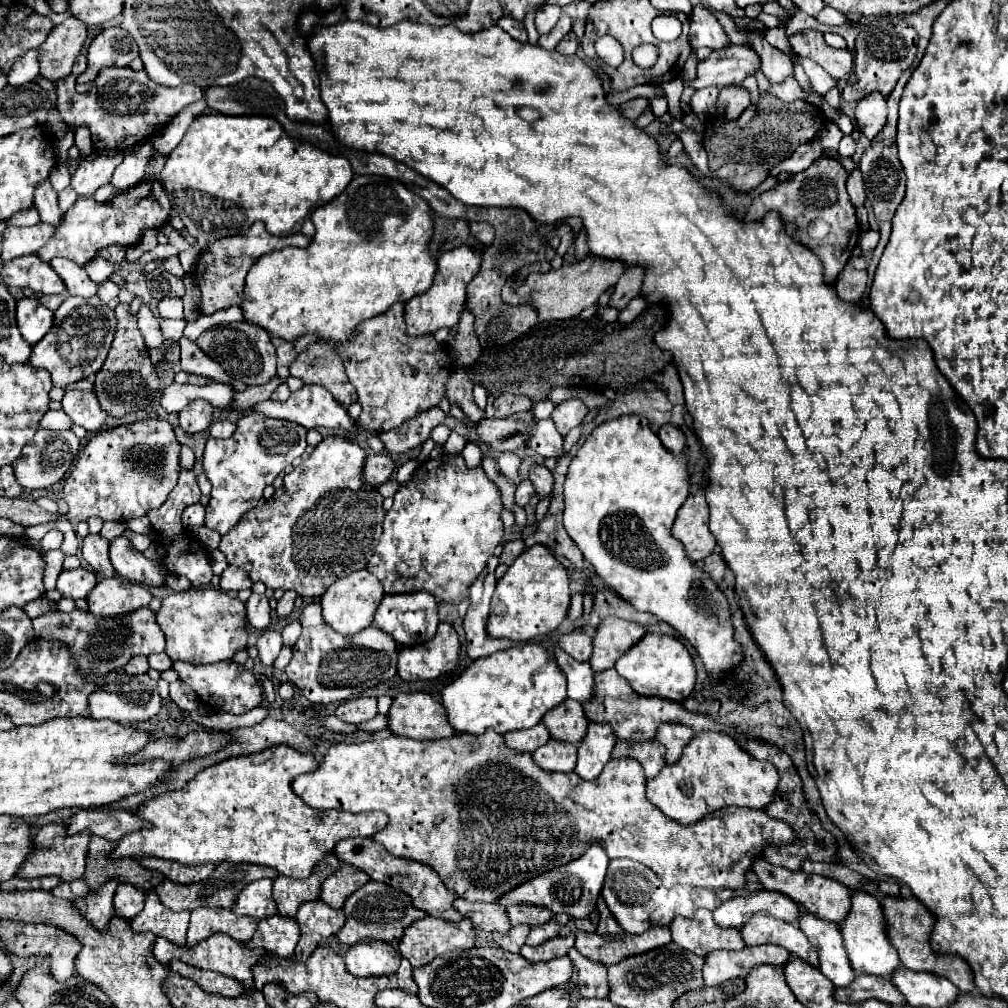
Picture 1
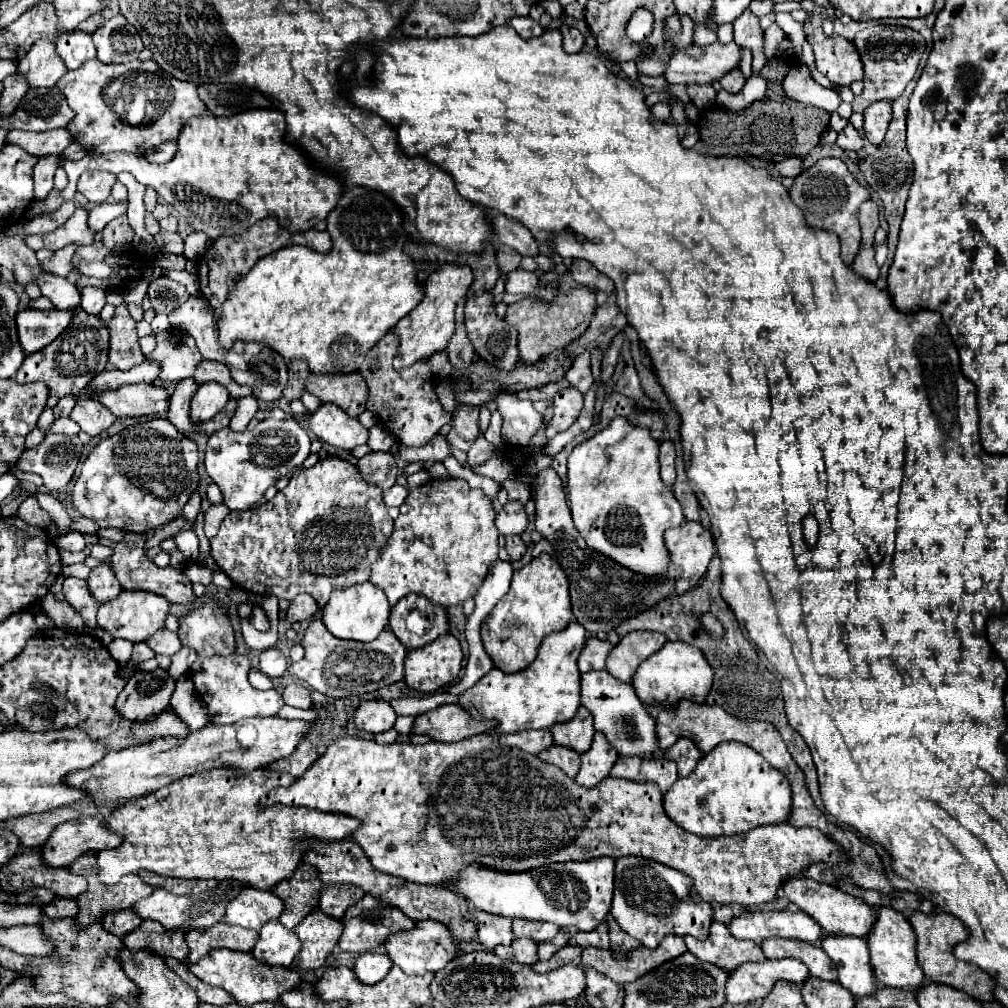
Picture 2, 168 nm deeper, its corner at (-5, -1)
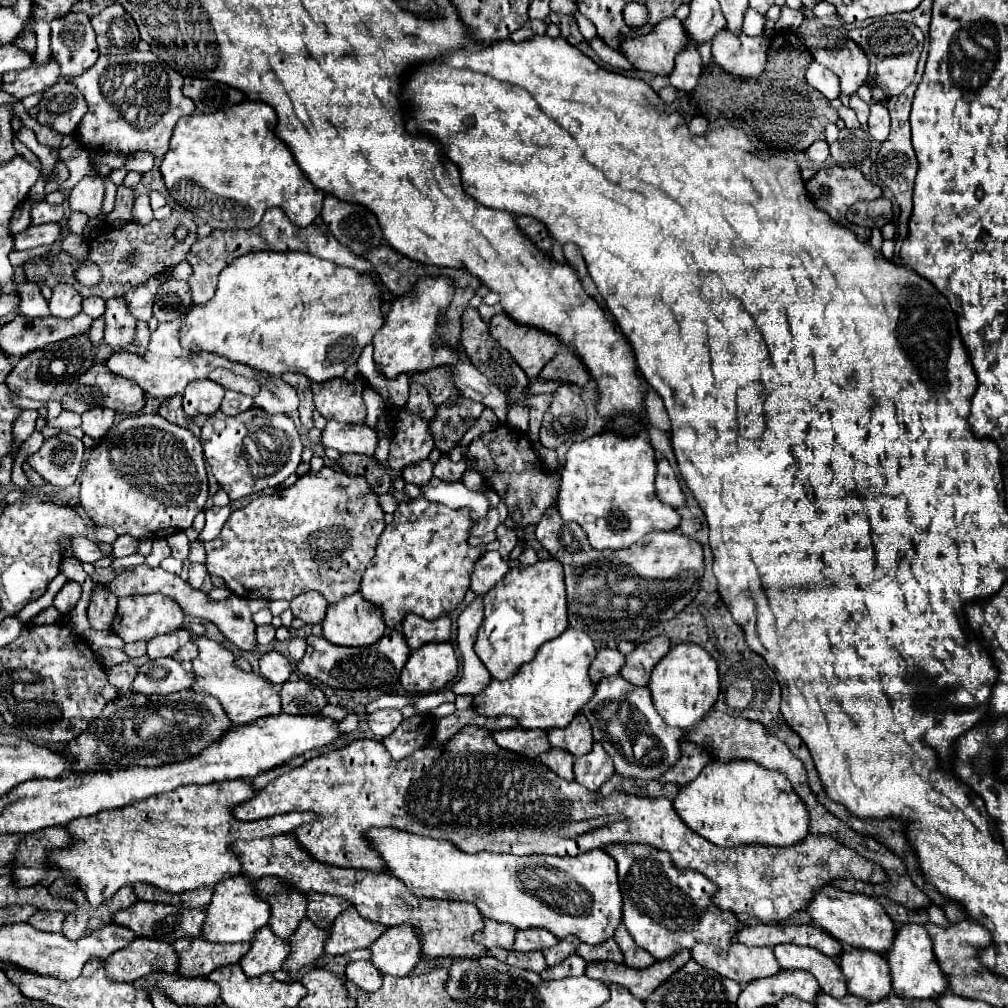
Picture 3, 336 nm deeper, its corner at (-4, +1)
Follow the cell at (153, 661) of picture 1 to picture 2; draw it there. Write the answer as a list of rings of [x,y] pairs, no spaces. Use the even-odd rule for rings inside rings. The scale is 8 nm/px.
[[[182,648],[180,652],[176,652],[174,656],[172,656],[172,664],[170,664],[170,676],[174,678],[174,680],[178,680],[178,676],[182,676],[188,668],[190,668],[190,664],[196,660],[196,654],[194,654],[194,650],[190,650],[190,648]]]

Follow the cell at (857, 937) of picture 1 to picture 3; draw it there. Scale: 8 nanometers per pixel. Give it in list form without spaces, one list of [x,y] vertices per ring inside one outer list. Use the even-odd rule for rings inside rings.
[[[901,926],[897,932],[897,938],[893,942],[893,948],[887,952],[887,960],[891,966],[891,978],[893,978],[893,992],[899,998],[917,998],[917,1000],[937,1000],[943,996],[949,988],[947,976],[941,972],[933,942],[925,926]]]

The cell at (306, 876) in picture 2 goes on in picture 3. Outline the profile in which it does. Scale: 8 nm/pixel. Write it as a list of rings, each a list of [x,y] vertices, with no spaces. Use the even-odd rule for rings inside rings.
[[[261,878],[261,882],[255,882],[255,894],[271,906],[269,928],[273,934],[289,940],[305,918],[305,896],[295,890],[285,890],[285,886],[281,886],[281,882],[273,882],[273,878]]]

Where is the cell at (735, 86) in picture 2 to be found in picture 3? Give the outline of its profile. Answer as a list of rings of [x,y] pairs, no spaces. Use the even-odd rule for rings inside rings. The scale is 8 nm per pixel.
[[[723,28],[713,38],[713,58],[725,72],[753,78],[765,70],[769,44],[771,38],[767,34],[747,36],[745,32],[735,34]]]

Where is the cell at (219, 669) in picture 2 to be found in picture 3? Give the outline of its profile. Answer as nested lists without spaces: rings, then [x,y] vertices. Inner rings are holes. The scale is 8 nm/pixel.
[[[201,636],[195,638],[195,644],[199,646],[199,656],[193,660],[193,672],[197,674],[197,686],[193,686],[193,690],[207,690],[209,694],[217,696],[225,706],[229,718],[233,718],[235,726],[251,724],[265,716],[281,714],[281,698],[271,682],[267,682],[259,674],[237,670],[235,656],[229,650],[225,650],[219,642]]]

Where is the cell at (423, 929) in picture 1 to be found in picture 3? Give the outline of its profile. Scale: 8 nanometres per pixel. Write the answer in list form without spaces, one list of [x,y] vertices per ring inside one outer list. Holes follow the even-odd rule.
[[[405,924],[387,928],[385,934],[369,946],[369,950],[371,964],[381,974],[391,976],[407,976],[421,960],[421,942],[417,942],[413,928]]]

